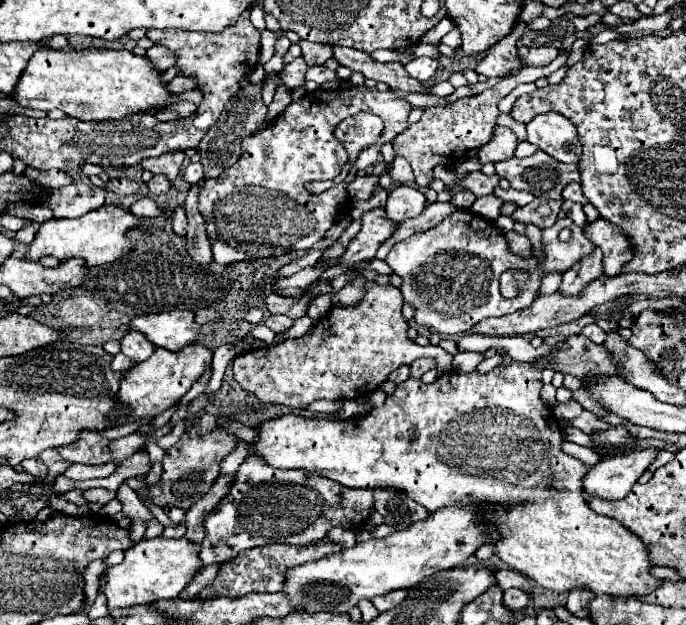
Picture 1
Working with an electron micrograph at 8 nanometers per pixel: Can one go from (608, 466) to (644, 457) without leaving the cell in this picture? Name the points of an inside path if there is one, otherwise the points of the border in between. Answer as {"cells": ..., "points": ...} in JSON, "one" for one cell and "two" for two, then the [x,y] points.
{"cells":"one","points":[[630,458]]}

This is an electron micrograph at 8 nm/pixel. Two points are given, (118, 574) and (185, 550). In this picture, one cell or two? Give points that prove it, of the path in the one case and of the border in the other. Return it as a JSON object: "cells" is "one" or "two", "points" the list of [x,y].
{"cells":"one","points":[[152,571]]}

